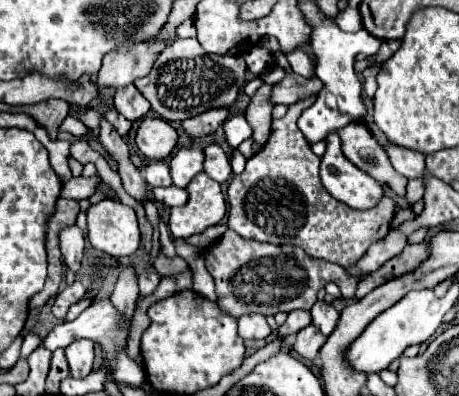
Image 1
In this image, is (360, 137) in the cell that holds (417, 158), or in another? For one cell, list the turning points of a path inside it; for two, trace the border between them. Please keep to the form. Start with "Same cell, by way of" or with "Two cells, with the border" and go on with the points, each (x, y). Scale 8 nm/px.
Two cells, with the border (385, 149), (392, 162), (392, 167), (409, 180)

